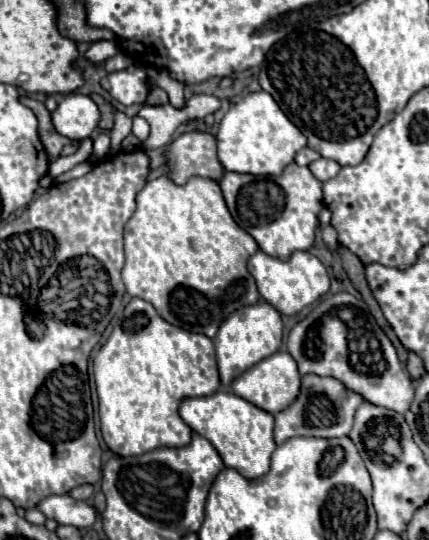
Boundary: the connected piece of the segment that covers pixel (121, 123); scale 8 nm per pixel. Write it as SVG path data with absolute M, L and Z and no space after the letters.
M116 113L116 123L114 123L114 129L112 129L112 135L110 135L110 139L112 139L112 151L120 151L120 143L122 143L122 139L130 133L130 129L132 129L132 119L128 119L124 113Z

